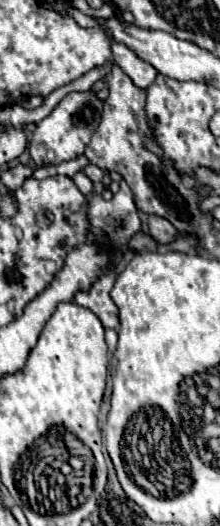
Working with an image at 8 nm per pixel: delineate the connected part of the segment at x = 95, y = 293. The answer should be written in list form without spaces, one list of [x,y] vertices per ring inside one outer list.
[[[111,265],[97,277],[95,283],[91,283],[89,291],[75,293],[75,303],[91,309],[99,317],[103,327],[111,327],[111,329],[117,329],[117,305],[109,297],[115,279],[117,279],[115,265]]]

